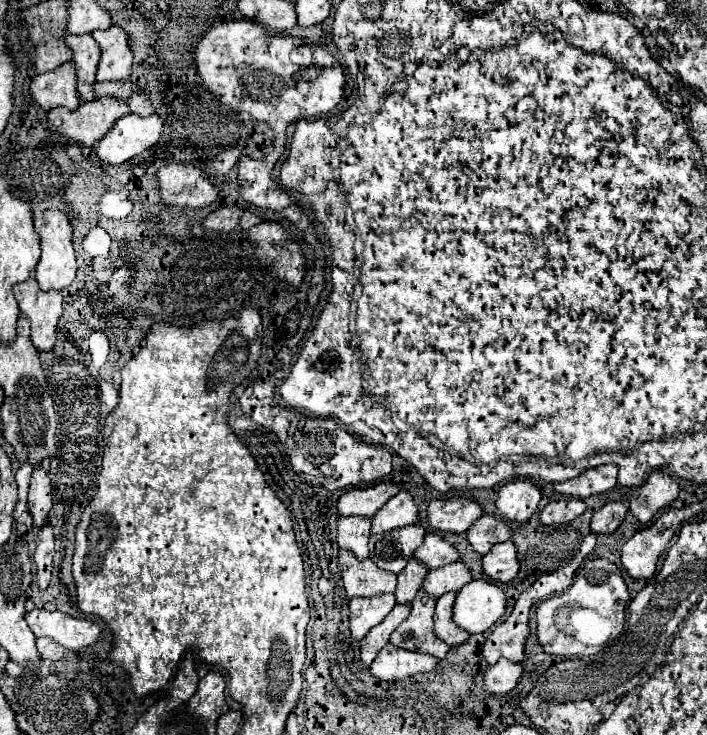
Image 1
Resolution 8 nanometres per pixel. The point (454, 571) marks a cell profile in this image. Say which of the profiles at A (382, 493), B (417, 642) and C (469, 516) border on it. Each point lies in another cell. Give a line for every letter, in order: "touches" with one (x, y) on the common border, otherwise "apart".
A: apart
B: touches (428, 594)
C: apart

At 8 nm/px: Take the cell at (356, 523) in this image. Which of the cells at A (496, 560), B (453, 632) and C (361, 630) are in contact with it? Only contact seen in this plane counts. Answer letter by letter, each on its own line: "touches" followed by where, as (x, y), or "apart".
A: apart
B: apart
C: apart

